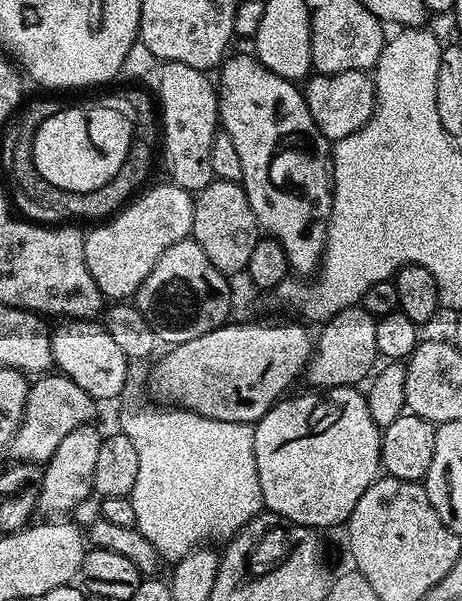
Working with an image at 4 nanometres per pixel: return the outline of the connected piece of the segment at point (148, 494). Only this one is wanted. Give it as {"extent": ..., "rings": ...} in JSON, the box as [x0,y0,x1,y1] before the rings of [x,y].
{"extent":[118,403,264,562],"rings":[[[155,403],[152,404],[130,405],[129,408],[121,414],[118,428],[119,431],[124,433],[126,438],[130,438],[130,442],[134,442],[134,450],[138,450],[138,482],[134,482],[134,490],[132,491],[130,497],[132,505],[134,506],[134,518],[136,519],[135,529],[150,540],[151,545],[154,546],[154,549],[159,552],[161,557],[167,558],[167,556],[169,556],[169,561],[175,562],[179,560],[180,557],[190,554],[194,548],[207,545],[209,542],[216,542],[212,540],[220,540],[219,542],[224,542],[235,536],[236,533],[240,531],[242,526],[246,526],[255,518],[255,516],[260,515],[262,509],[264,508],[264,499],[262,498],[262,486],[258,486],[258,466],[254,462],[254,434],[252,433],[253,425],[239,424],[238,422],[222,422],[221,420],[215,420],[214,418],[206,418],[197,412],[189,412],[187,408],[177,408],[175,406],[157,406]]]}

